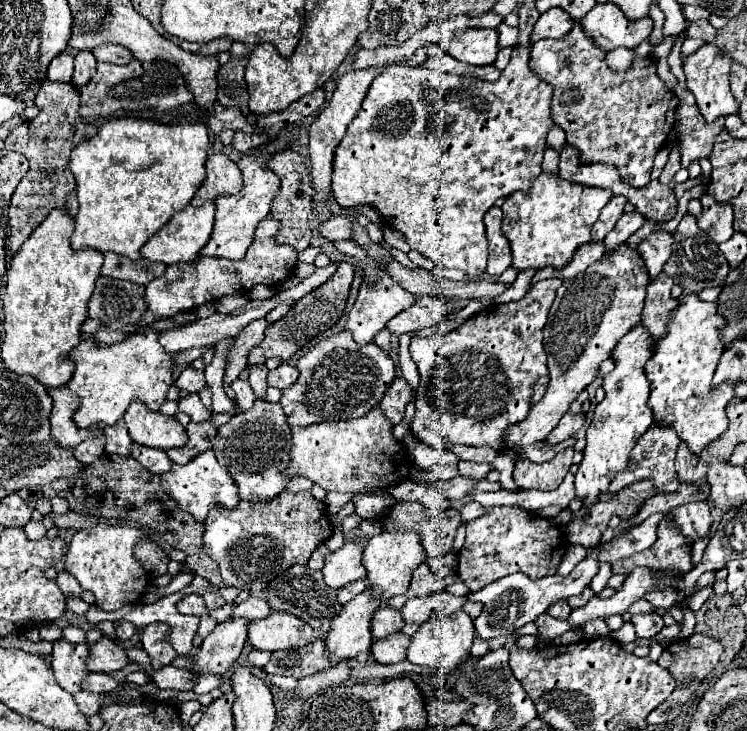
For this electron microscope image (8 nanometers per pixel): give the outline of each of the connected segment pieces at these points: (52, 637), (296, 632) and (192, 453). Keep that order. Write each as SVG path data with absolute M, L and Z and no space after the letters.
M55 623L39 625L38 630L41 638L46 641L54 642L62 636L62 631Z
M272 612L266 618L252 620L248 628L248 640L252 648L268 652L298 648L320 636L324 636L324 632L310 628L298 616L288 612Z
M210 420L202 422L202 424L190 422L186 432L188 432L188 442L182 448L178 448L178 450L168 450L166 452L176 464L186 464L192 458L196 458L198 454L210 450L212 448L212 440L216 436L216 428L210 424Z

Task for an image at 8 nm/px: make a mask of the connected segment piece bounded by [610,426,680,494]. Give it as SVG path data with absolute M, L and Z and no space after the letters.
M652 426L646 434L642 434L642 438L636 442L632 454L630 454L630 466L628 470L620 472L614 482L610 484L610 492L616 494L622 488L634 484L634 480L654 480L654 492L656 494L668 494L674 492L678 488L678 480L676 480L676 470L674 470L674 460L676 460L676 452L680 446L680 438L676 436L676 432L672 428L662 428L662 426Z

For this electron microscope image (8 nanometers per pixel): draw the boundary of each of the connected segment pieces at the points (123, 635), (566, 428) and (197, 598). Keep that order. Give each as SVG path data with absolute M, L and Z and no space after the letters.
M118 620L118 622L114 622L114 626L116 626L116 636L120 640L130 640L132 634L136 632L136 626L128 620Z
M566 412L566 414L562 416L562 420L558 422L558 426L548 434L546 442L548 442L548 444L558 444L558 442L568 440L570 436L574 436L574 434L582 428L584 420L586 420L584 414L570 414L570 412Z
M190 594L184 596L178 604L176 604L180 614L192 614L192 616L208 616L208 608L204 606L204 598L200 594Z

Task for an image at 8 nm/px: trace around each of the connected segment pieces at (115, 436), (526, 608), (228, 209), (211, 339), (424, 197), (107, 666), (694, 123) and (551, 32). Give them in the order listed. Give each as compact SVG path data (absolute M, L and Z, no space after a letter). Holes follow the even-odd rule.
M118 420L114 426L108 424L100 424L100 428L104 430L106 436L106 452L108 454L122 454L122 456L130 456L130 436L128 436L128 428L124 424L124 420Z
M600 542L598 546L590 548L586 558L568 574L568 580L562 578L560 574L538 578L538 580L532 580L526 574L510 574L510 576L506 576L502 580L496 580L496 582L488 584L486 588L470 594L468 600L480 602L484 606L482 614L474 620L478 636L486 640L486 638L496 638L496 636L502 636L502 634L510 634L516 628L520 628L520 626L524 626L528 622L534 622L538 614L546 612L548 604L558 602L558 600L566 600L568 596L574 596L574 594L580 594L590 584L590 580L596 576L598 568L600 568L598 556L606 548L608 548L608 542ZM496 622L498 622L500 628L496 628Z
M286 130L284 134L280 134L274 142L270 142L264 148L258 150L250 150L248 154L244 154L238 162L238 168L242 170L242 178L244 184L240 188L238 194L234 196L218 196L216 198L216 222L214 222L214 230L210 236L210 242L206 244L206 248L200 252L202 256L220 256L220 258L230 258L230 260L242 260L248 246L252 244L254 238L254 230L258 226L258 222L268 216L270 206L274 196L278 194L278 176L268 168L268 162L272 160L272 156L276 156L280 150L284 150L292 136L296 136L296 130Z
M268 298L268 300L250 300L246 306L238 308L236 312L232 314L218 314L214 312L212 316L208 318L198 318L190 324L184 324L180 328L172 328L172 330L162 330L158 334L158 342L162 344L162 348L170 354L174 352L180 352L180 350L188 350L188 348L194 348L194 346L210 346L214 344L216 340L220 338L228 338L228 336L238 336L238 332L252 320L258 320L258 318L264 318L274 306L276 306L276 298Z
M514 48L512 58L508 62L508 66L504 68L502 76L498 78L498 82L484 82L478 78L468 78L468 76L452 76L452 74L440 74L422 66L404 66L404 64L394 64L388 66L386 70L382 70L374 82L370 84L370 90L364 98L364 104L360 108L360 112L356 114L356 118L350 122L346 136L342 138L342 142L338 144L336 152L334 152L334 172L332 172L332 190L334 190L334 198L336 202L344 208L344 206L356 206L356 204L370 204L376 210L380 210L382 216L382 224L388 228L398 230L400 234L404 234L406 242L410 244L412 250L420 252L422 256L430 258L436 266L444 266L444 268L458 268L462 272L466 272L470 278L480 278L484 274L486 268L486 256L488 256L488 242L486 242L486 232L484 232L484 214L488 212L490 206L494 206L494 202L498 198L506 198L512 192L520 190L520 192L528 192L532 182L536 180L536 176L542 172L540 164L542 164L542 154L546 148L546 134L548 130L554 126L552 116L550 116L550 104L552 104L552 88L550 84L546 84L544 80L536 78L530 68L528 68L528 48Z
M102 636L90 648L90 658L88 658L90 672L116 672L116 670L124 670L130 664L132 660L126 656L126 650L106 636Z
M682 34L678 36L678 42L668 56L670 70L678 78L676 96L680 98L678 112L676 112L676 128L680 128L680 146L682 146L682 166L688 168L692 160L710 156L714 148L716 136L724 130L724 118L714 120L714 124L706 124L702 114L698 112L694 96L686 90L686 78L682 72L682 60L680 60L680 44Z
M550 8L548 12L540 14L540 18L534 24L530 40L540 40L540 38L562 38L564 34L570 32L570 28L576 22L560 8Z

